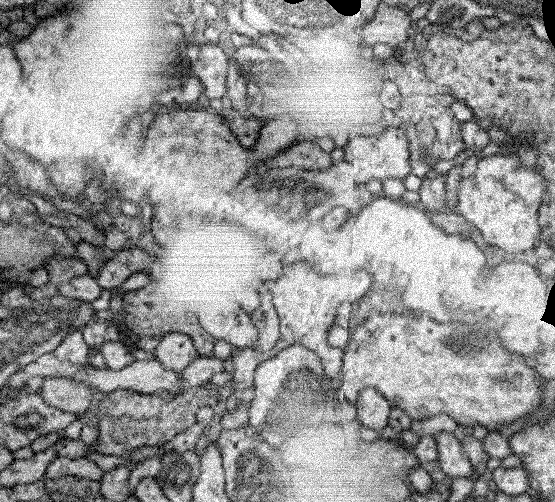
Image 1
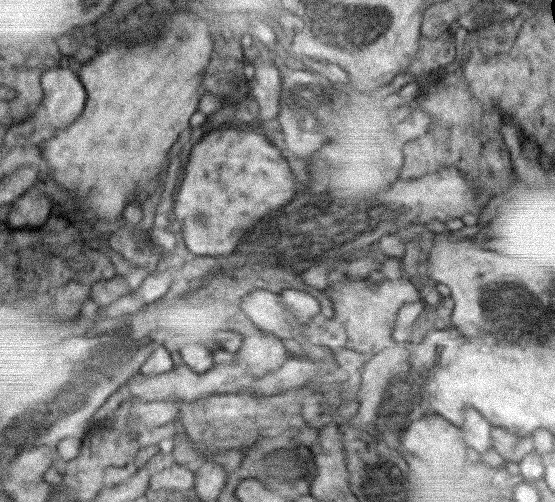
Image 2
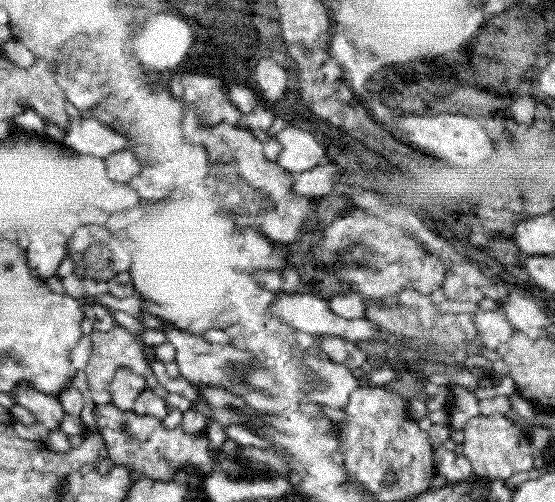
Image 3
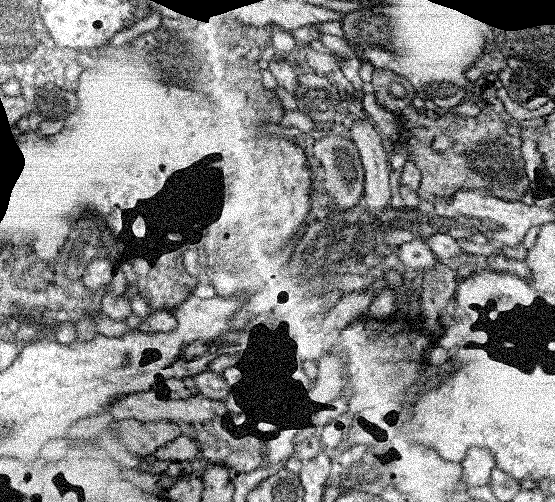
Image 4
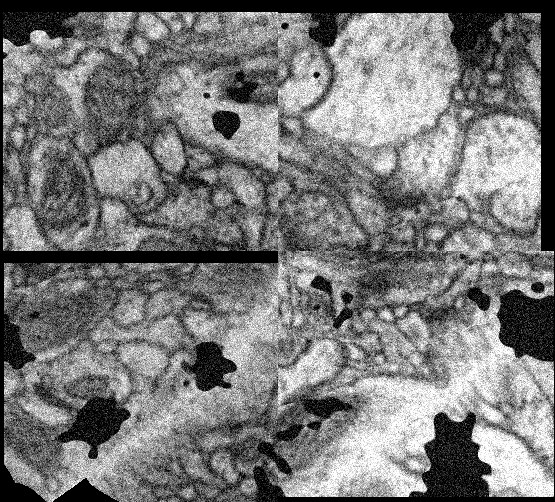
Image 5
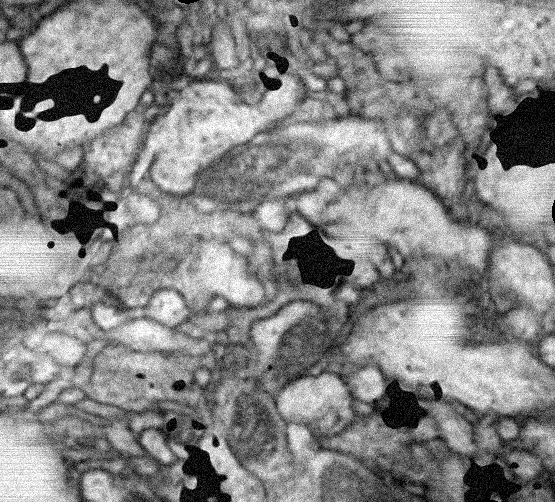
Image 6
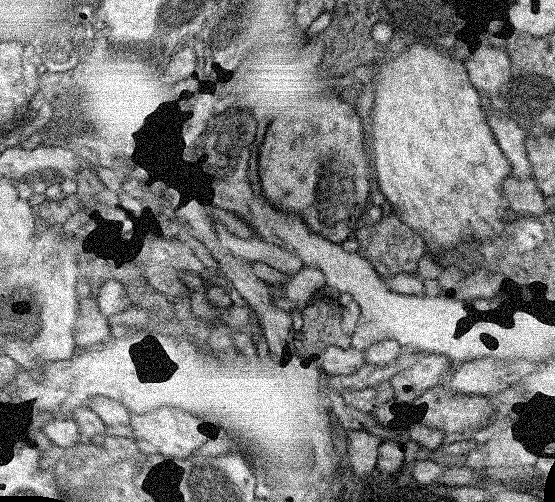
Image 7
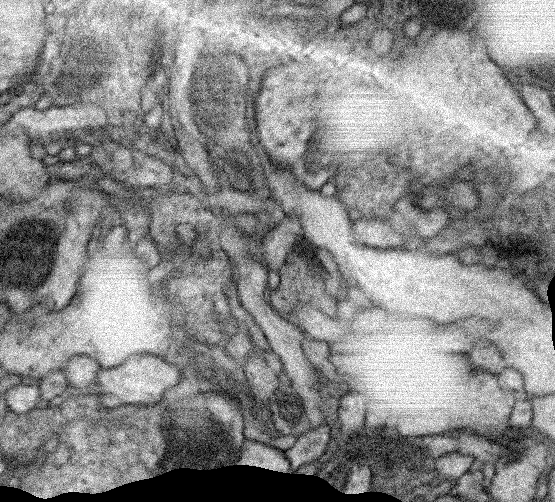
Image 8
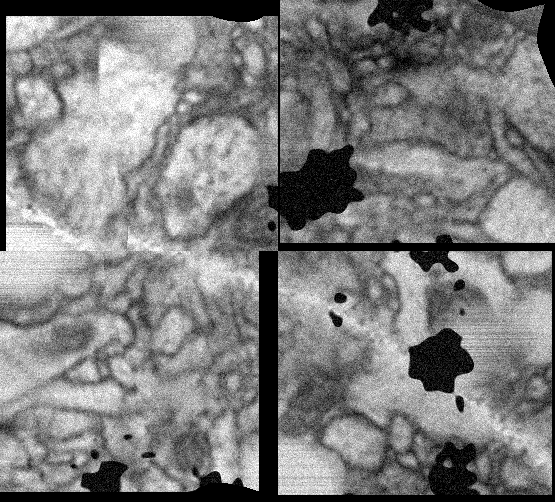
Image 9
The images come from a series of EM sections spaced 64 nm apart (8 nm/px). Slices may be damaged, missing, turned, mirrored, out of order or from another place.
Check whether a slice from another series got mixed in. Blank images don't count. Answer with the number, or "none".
3

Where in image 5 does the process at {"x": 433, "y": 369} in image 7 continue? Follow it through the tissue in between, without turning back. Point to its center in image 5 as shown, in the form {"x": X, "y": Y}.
{"x": 129, "y": 311}

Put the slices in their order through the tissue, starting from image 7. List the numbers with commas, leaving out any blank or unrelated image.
7, 8, 4, 9, 2, 1, 6, 5

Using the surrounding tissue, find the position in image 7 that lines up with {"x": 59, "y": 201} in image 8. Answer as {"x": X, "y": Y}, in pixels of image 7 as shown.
{"x": 44, "y": 255}

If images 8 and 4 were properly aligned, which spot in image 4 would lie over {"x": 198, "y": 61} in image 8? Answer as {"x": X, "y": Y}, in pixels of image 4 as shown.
{"x": 355, "y": 144}

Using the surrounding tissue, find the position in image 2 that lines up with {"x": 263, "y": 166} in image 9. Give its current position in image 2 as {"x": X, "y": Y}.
{"x": 290, "y": 184}

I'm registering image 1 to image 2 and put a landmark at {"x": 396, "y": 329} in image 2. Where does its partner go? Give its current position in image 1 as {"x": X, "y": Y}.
{"x": 332, "y": 333}

